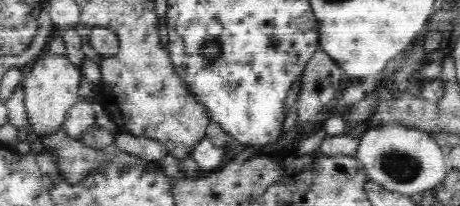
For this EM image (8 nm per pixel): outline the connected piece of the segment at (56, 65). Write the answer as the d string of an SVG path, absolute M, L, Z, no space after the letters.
M50 53L40 55L33 64L31 71L24 74L21 88L24 97L24 109L27 123L39 136L54 134L62 129L69 111L79 101L82 101L77 90L79 89L80 72L71 64L66 56L56 56Z

